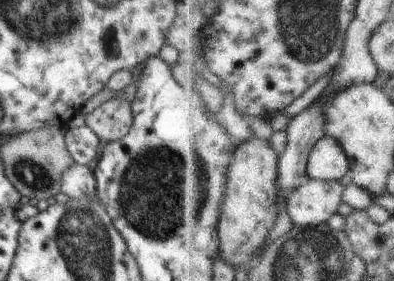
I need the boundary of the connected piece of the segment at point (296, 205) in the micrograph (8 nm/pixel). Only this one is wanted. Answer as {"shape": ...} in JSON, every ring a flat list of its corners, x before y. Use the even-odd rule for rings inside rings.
{"shape":[[307,180,288,199,288,209,295,226,311,227,329,224,344,203,342,183]]}

